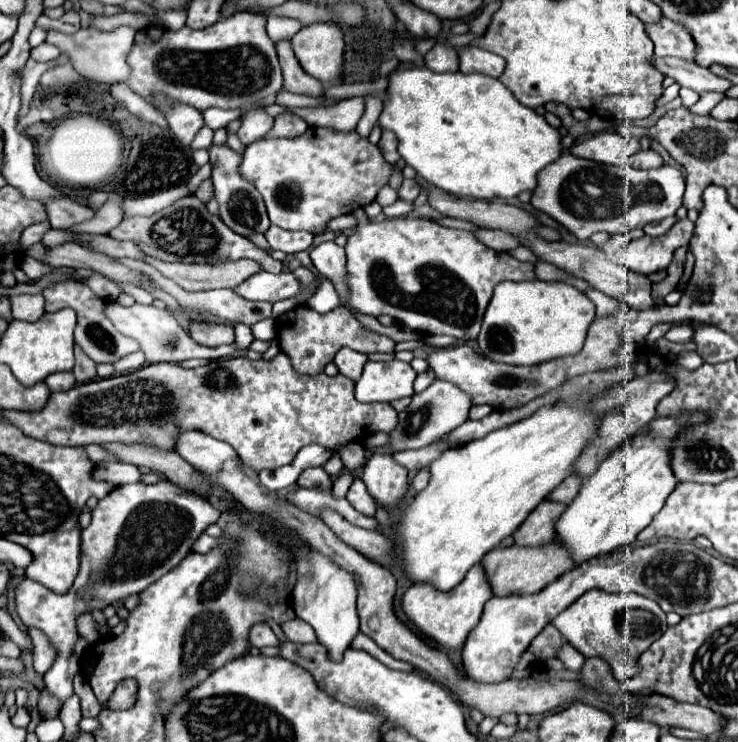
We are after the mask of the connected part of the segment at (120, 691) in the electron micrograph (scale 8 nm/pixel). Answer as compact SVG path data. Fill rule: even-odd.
M126 679L116 687L116 691L114 691L112 699L108 701L108 705L112 709L126 709L126 707L132 707L134 699L136 699L136 681Z

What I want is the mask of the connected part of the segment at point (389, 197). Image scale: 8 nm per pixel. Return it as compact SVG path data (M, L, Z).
M389 185L384 186L376 197L376 202L378 202L382 207L391 205L396 200L398 200L398 195L396 191Z

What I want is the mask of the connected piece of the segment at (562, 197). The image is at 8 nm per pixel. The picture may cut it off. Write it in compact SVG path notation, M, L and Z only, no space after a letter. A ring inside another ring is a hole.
M562 153L552 165L538 173L538 187L534 191L534 209L550 215L578 241L604 231L608 235L642 229L652 221L676 215L682 207L684 175L676 167L662 165L658 169L634 169L602 165ZM598 225L610 225L598 229Z

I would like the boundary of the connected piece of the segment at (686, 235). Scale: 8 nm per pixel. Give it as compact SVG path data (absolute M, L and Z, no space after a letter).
M680 219L662 237L644 235L642 239L628 241L626 247L622 247L622 251L616 255L616 263L640 275L652 275L656 271L668 269L672 253L678 247L686 247L690 243L692 233L694 223L690 219Z

